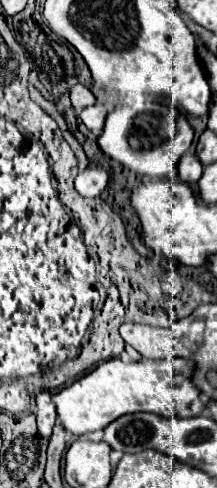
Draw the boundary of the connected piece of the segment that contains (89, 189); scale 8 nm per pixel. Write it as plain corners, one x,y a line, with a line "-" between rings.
86,169
80,171
74,187
82,197
98,197
108,185
108,173
104,169

